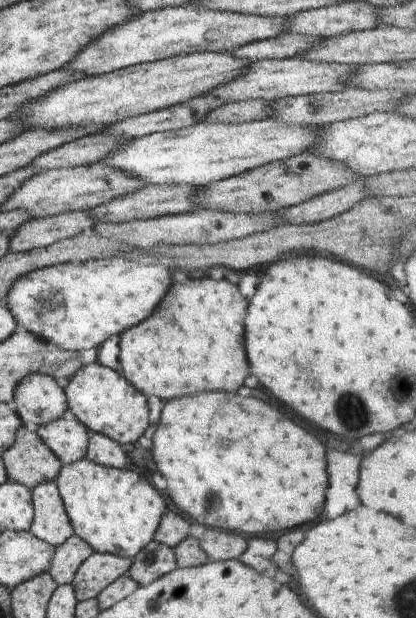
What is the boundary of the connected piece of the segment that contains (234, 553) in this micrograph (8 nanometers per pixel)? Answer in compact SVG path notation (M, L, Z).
M206 528L199 539L202 550L210 561L236 560L247 547L247 541L240 533L223 531L222 529Z

